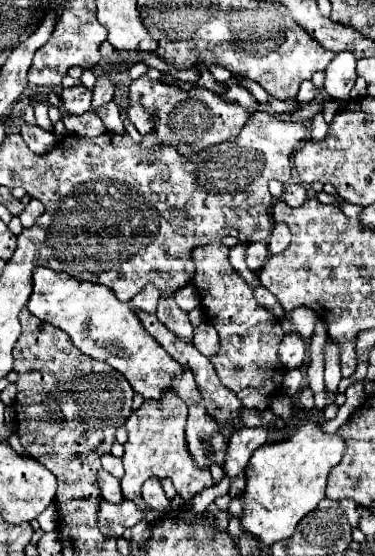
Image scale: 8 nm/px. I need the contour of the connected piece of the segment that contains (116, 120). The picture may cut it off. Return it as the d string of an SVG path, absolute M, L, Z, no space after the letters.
M112 101L112 103L108 103L108 105L96 107L96 109L94 109L94 113L102 119L102 123L104 123L104 127L106 127L108 131L126 135L124 125L122 125L122 119L120 119L120 113L118 113L118 105L116 105L114 101Z

